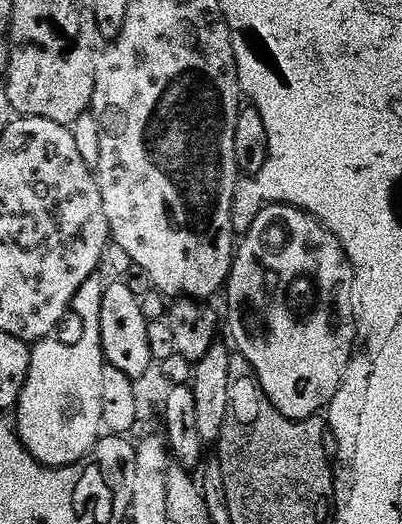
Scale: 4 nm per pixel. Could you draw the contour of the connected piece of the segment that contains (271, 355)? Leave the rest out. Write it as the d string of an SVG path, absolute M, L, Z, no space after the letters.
M264 203L255 213L247 231L244 232L240 242L236 245L232 266L229 269L225 284L225 292L226 294L228 292L232 304L237 306L239 316L239 322L233 322L229 326L231 336L242 356L251 364L252 373L261 389L267 394L268 400L281 414L292 420L302 420L303 417L316 415L319 411L322 411L338 388L338 382L341 381L342 374L349 364L357 340L353 267L345 257L341 243L321 223L301 208L296 208L293 204Z

